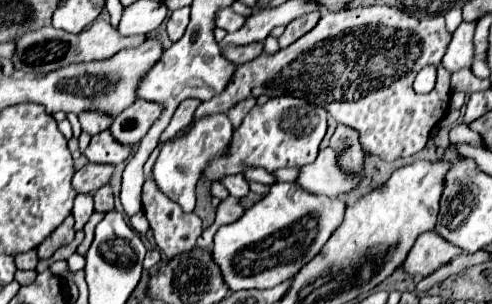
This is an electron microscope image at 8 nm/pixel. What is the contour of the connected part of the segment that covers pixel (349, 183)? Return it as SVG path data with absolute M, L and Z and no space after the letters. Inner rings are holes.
M327 147L319 151L319 157L311 165L305 165L301 169L301 175L297 181L301 187L305 187L311 193L339 197L359 187L359 183L363 181L363 173L345 171L339 165L337 151Z

